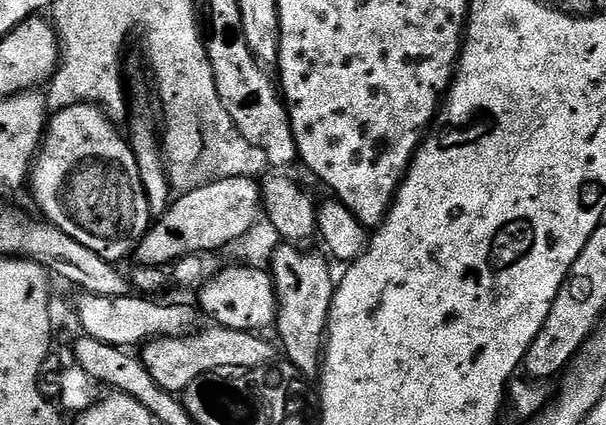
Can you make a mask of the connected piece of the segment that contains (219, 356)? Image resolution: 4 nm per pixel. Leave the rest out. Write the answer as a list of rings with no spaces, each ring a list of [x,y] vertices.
[[[211,327],[197,331],[195,336],[162,336],[143,345],[142,359],[146,370],[150,370],[150,378],[154,378],[162,390],[180,394],[194,382],[194,378],[207,372],[223,368],[263,368],[277,359],[274,344],[264,341],[255,332]]]

